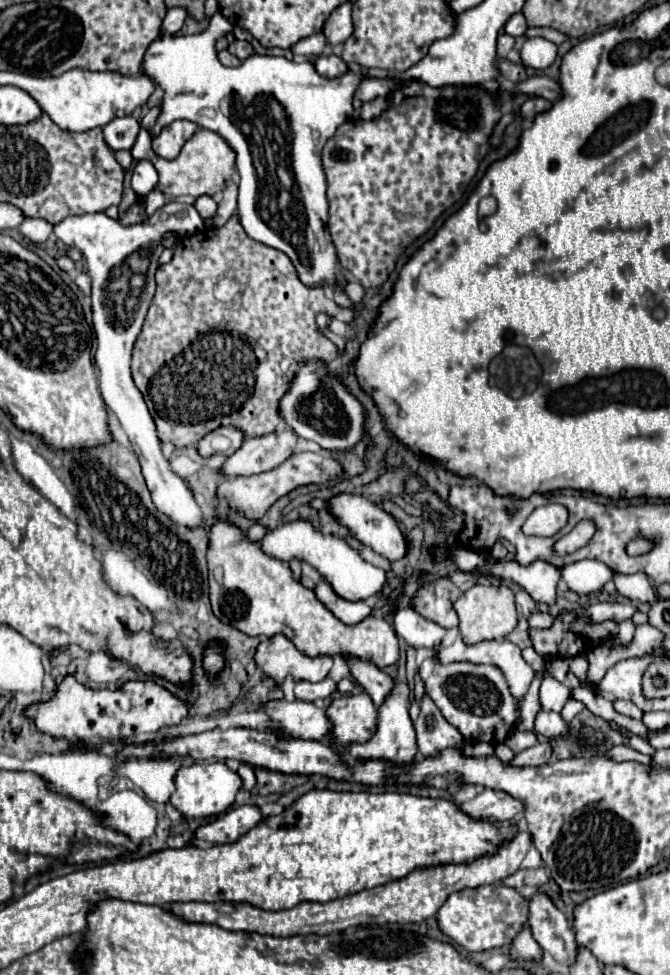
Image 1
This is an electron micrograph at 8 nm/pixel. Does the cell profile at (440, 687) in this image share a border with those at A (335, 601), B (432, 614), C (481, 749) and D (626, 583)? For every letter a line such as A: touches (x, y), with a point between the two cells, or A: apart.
A: apart
B: apart
C: touches (480, 741)
D: apart

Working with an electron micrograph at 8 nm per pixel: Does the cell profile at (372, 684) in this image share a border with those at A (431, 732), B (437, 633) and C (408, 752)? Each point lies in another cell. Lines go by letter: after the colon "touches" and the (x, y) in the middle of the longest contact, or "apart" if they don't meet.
A: apart
B: apart
C: touches (389, 695)

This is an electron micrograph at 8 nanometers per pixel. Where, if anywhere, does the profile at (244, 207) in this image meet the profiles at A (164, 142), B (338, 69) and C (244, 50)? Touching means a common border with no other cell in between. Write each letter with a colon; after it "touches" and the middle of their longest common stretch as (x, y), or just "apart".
A: touches (184, 119)
B: touches (323, 75)
C: touches (249, 57)

